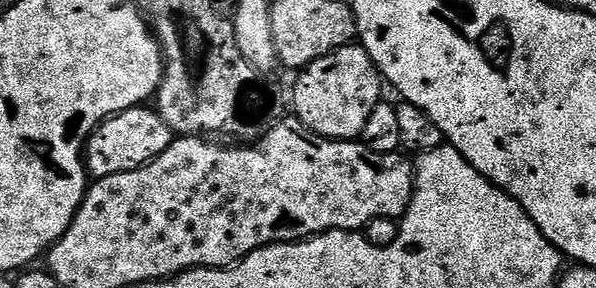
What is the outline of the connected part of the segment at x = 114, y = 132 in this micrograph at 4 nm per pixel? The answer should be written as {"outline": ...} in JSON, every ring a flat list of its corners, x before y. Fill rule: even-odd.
{"outline":[[140,106,119,112,104,120,87,139,85,149,87,171,95,180,100,180,113,174,125,174,129,170,137,170,153,158,165,154,172,139,171,128,154,107]]}

